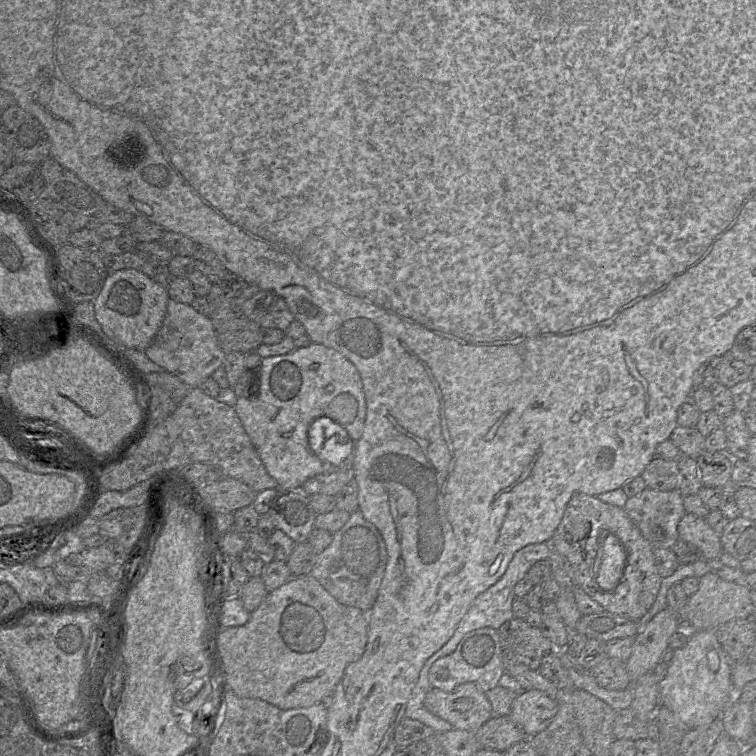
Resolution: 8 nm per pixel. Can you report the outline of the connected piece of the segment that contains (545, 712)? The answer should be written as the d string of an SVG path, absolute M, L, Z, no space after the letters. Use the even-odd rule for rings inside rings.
M535 689L523 690L514 699L510 718L518 724L528 738L544 730L558 711L557 700Z

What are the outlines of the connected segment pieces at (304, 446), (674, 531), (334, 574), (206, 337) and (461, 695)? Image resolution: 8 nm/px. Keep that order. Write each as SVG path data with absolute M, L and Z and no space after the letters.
M314 342L306 347L296 348L288 354L262 358L257 371L257 381L247 395L237 396L234 408L267 472L278 483L278 488L301 488L308 479L337 469L334 460L330 457L323 458L323 453L317 454L310 448L308 429L316 418L325 415L330 402L341 393L352 394L358 402L355 420L342 425L350 439L356 442L363 434L366 400L360 374L351 361L337 350Z
M645 488L628 497L623 509L652 549L672 549L679 539L678 523L685 511L678 490Z
M358 509L350 514L345 525L332 536L330 545L317 555L309 575L340 604L368 613L377 598L387 562L383 537Z
M172 299L168 300L160 329L144 352L151 361L180 378L189 387L203 383L223 365L226 356L217 344L210 318L197 312L190 304Z
M464 683L450 692L430 688L425 708L455 729L476 731L492 717L485 692L475 683Z

